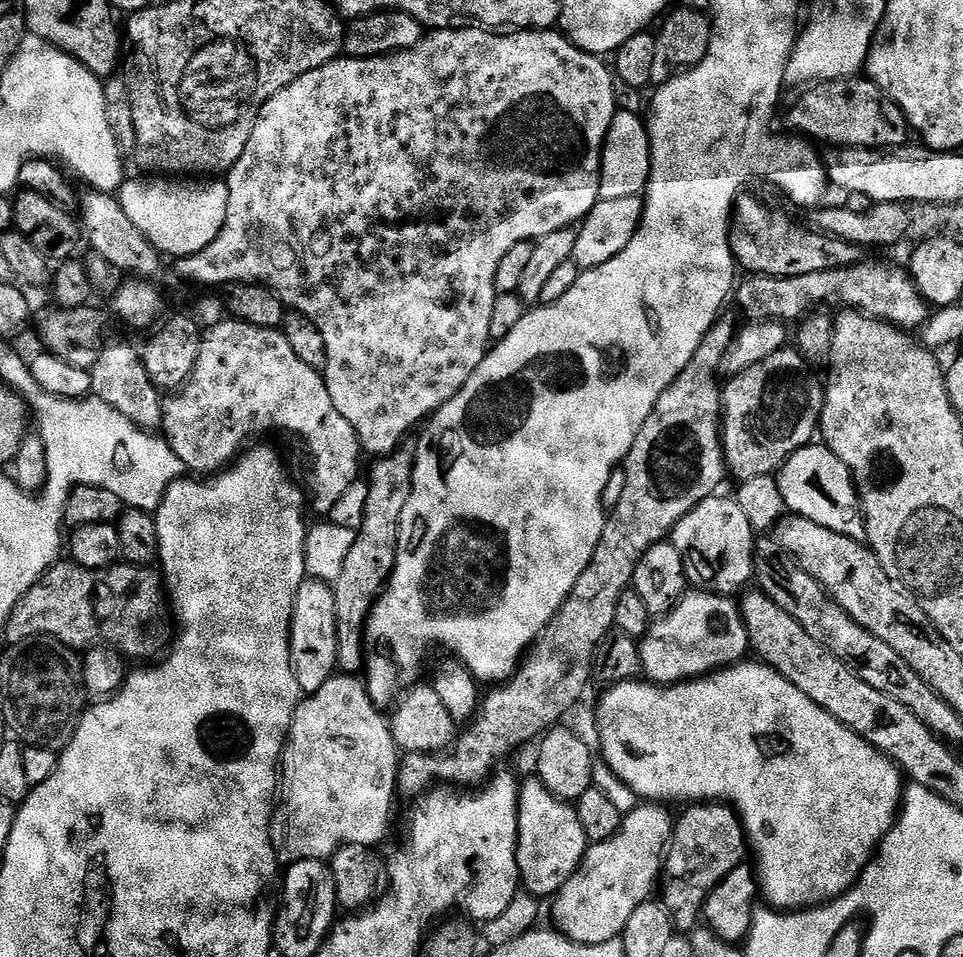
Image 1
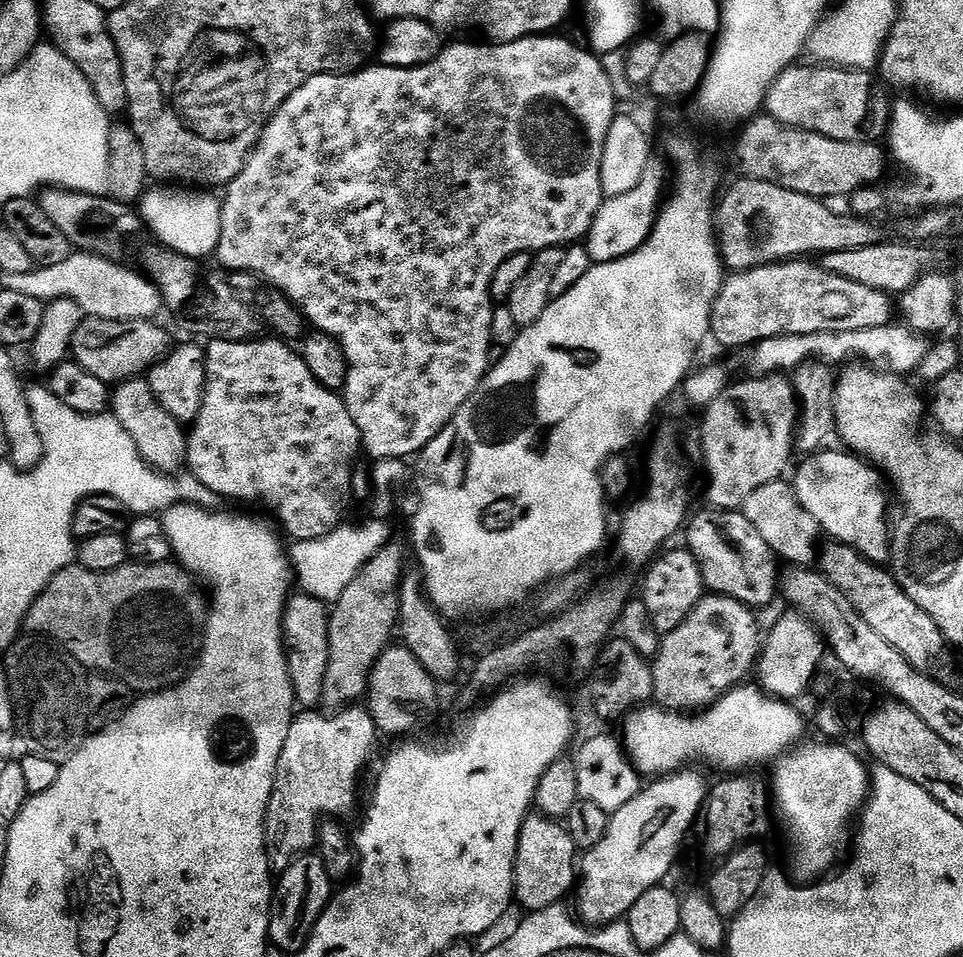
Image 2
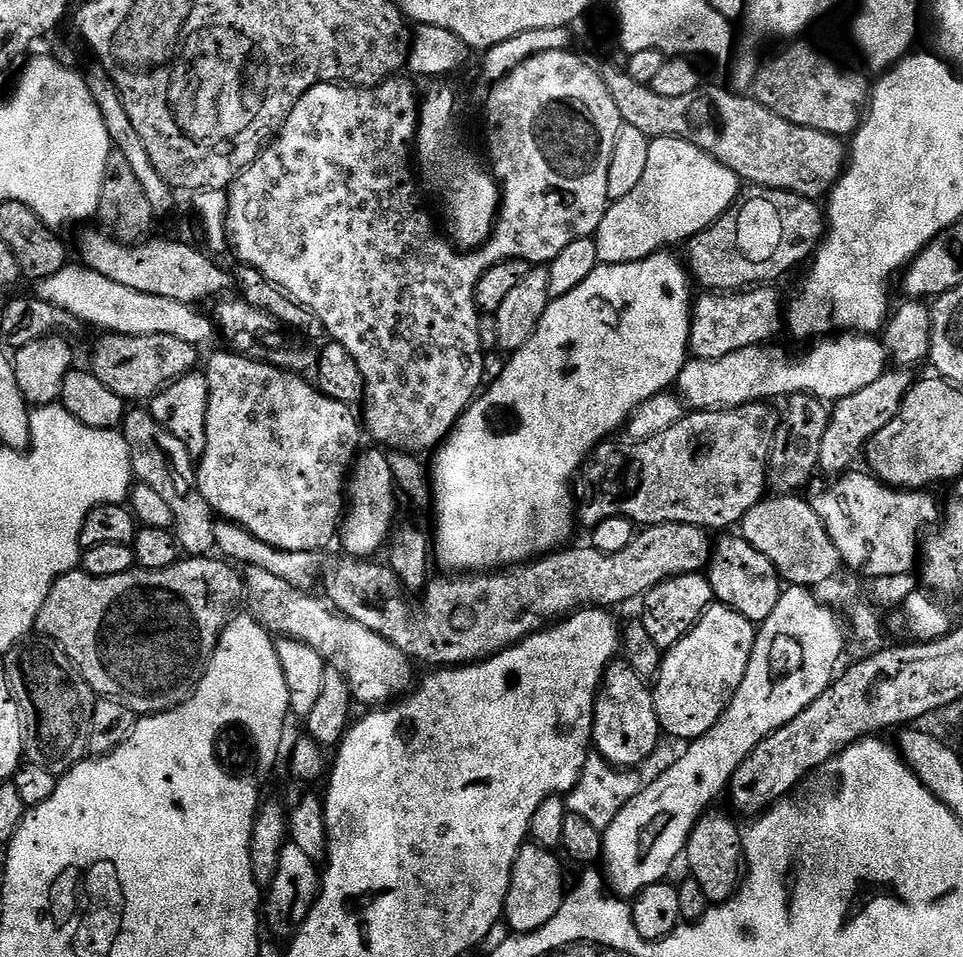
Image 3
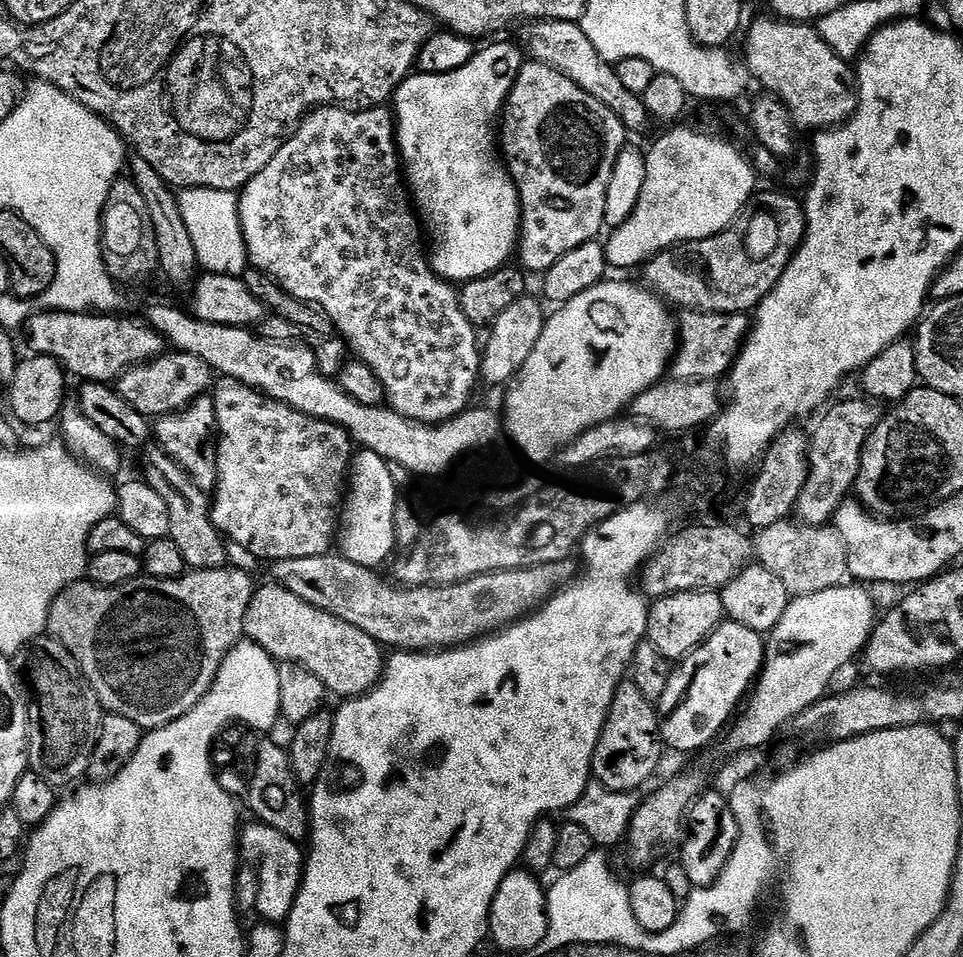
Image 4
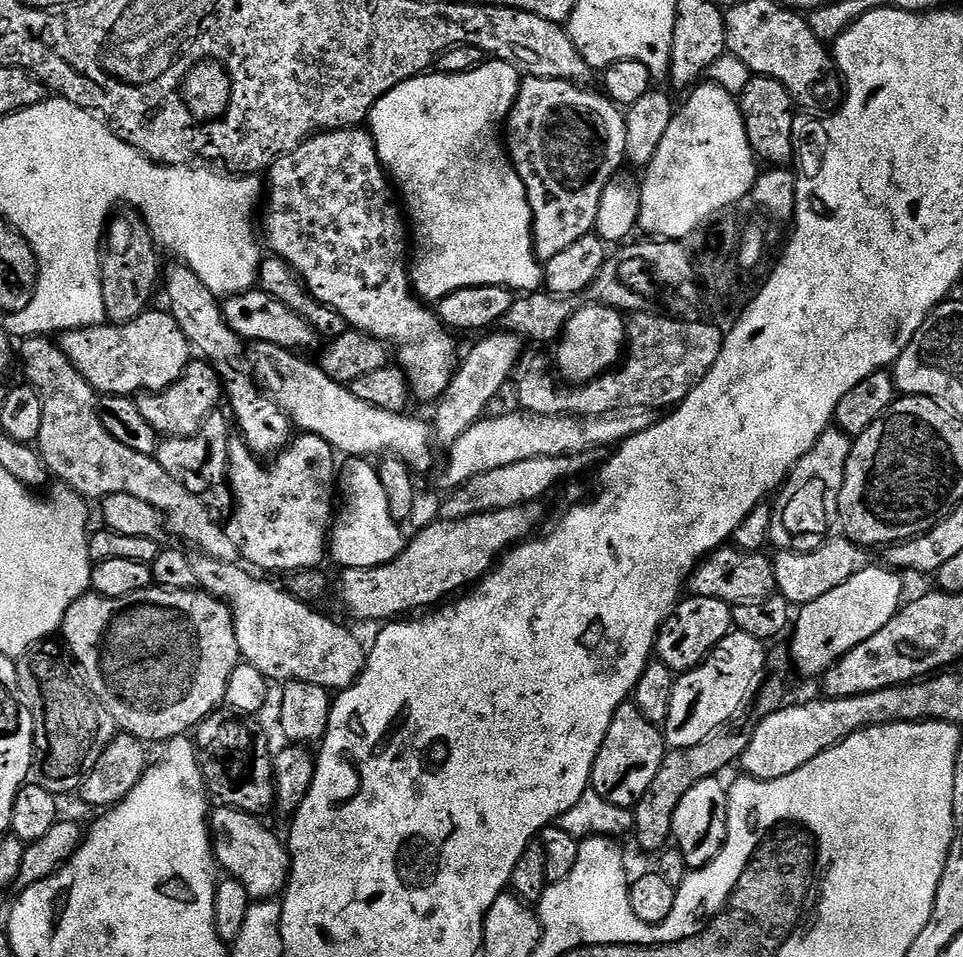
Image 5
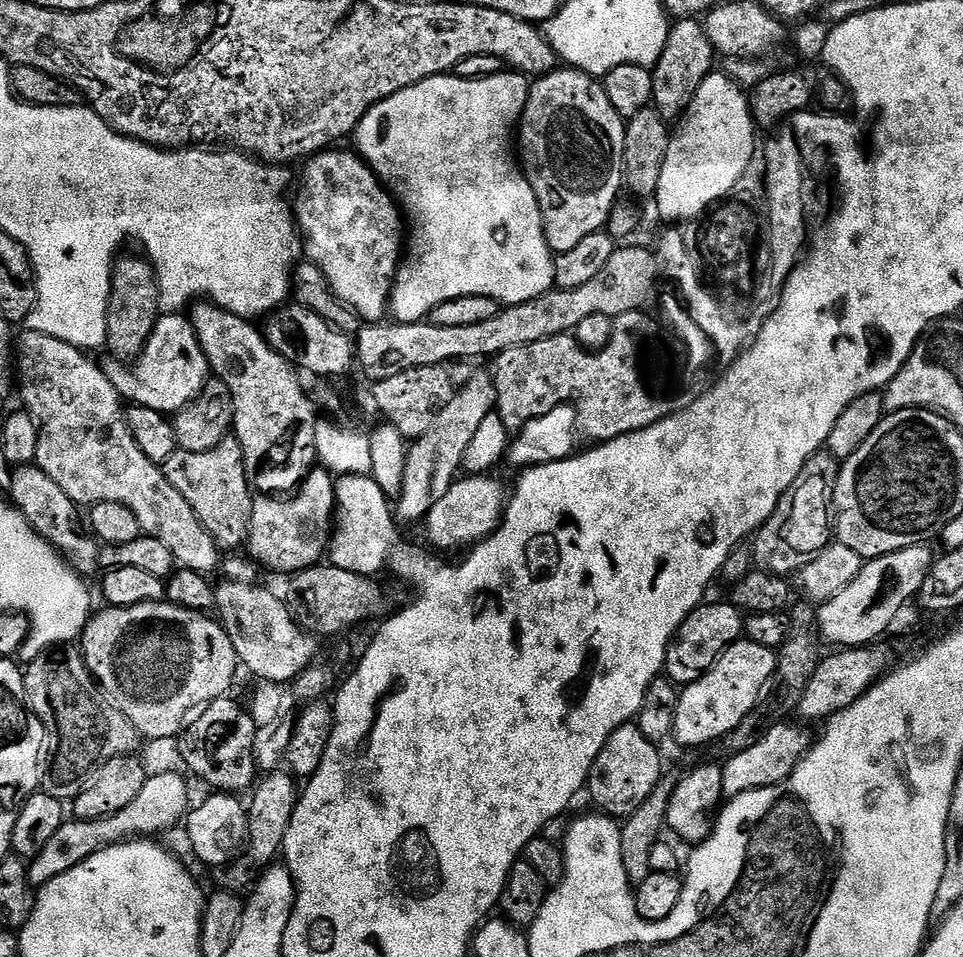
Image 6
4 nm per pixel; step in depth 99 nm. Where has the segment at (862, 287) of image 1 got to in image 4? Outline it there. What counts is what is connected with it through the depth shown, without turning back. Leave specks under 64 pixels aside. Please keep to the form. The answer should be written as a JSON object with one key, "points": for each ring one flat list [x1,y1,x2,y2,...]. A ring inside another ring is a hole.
{"points":[[691,310,681,311,679,315,676,355,670,365,671,379,719,381,719,376,721,379,731,369,744,344,750,327,749,317,743,312,718,314]]}

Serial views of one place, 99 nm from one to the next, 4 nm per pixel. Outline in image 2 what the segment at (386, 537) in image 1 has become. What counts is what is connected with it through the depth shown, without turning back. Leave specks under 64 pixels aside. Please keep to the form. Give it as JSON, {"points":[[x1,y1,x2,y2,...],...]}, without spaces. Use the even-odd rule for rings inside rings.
{"points":[[388,544,372,560,365,563,363,569,354,578,346,590,331,605,328,618,328,661,326,662,326,678,322,686,322,704,328,710,343,710,355,705,356,700,368,691,368,679,376,660,389,647,392,632,397,631,398,617,400,614,400,593,398,591,404,572,404,552,396,545]]}

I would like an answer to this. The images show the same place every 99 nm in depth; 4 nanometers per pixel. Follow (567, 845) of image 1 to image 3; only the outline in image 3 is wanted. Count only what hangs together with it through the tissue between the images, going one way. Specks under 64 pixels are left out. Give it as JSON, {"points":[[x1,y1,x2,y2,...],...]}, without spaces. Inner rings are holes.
{"points":[[535,842,525,843,524,847,521,848,512,867,512,877,510,878,510,886,506,894,504,915,502,917,503,923,507,924,513,933,534,933,542,926,546,926,546,922,550,922,550,918,554,918,554,914,558,914,566,895,566,884,564,888,564,868,560,865,561,857,559,855,556,857,556,855,555,851,542,848]]}

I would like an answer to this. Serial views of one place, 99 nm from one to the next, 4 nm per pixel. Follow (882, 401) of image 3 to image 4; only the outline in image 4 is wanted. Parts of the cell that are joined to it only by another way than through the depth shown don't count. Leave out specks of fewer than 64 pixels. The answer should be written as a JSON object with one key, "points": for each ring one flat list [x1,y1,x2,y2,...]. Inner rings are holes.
{"points":[[858,396,854,400,834,404,827,409,829,412,821,418,820,425,810,432,808,477,806,486,802,486,802,494,798,494,794,513,795,519,801,524,827,525,835,517,841,504,849,499,856,487,864,444,882,419,881,405,868,398]]}

